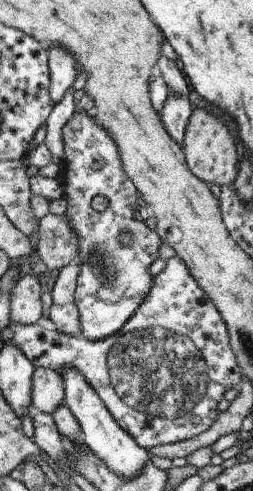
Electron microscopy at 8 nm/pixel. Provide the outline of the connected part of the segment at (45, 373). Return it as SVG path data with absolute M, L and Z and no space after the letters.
M35 368L32 377L31 400L35 411L52 414L58 406L64 406L64 380L51 368Z

